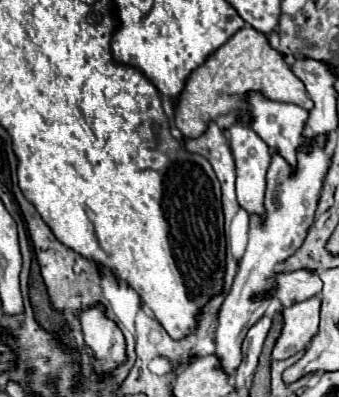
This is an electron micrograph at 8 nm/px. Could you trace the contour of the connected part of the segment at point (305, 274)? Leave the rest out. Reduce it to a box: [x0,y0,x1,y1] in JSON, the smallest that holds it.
[276,269,322,307]

